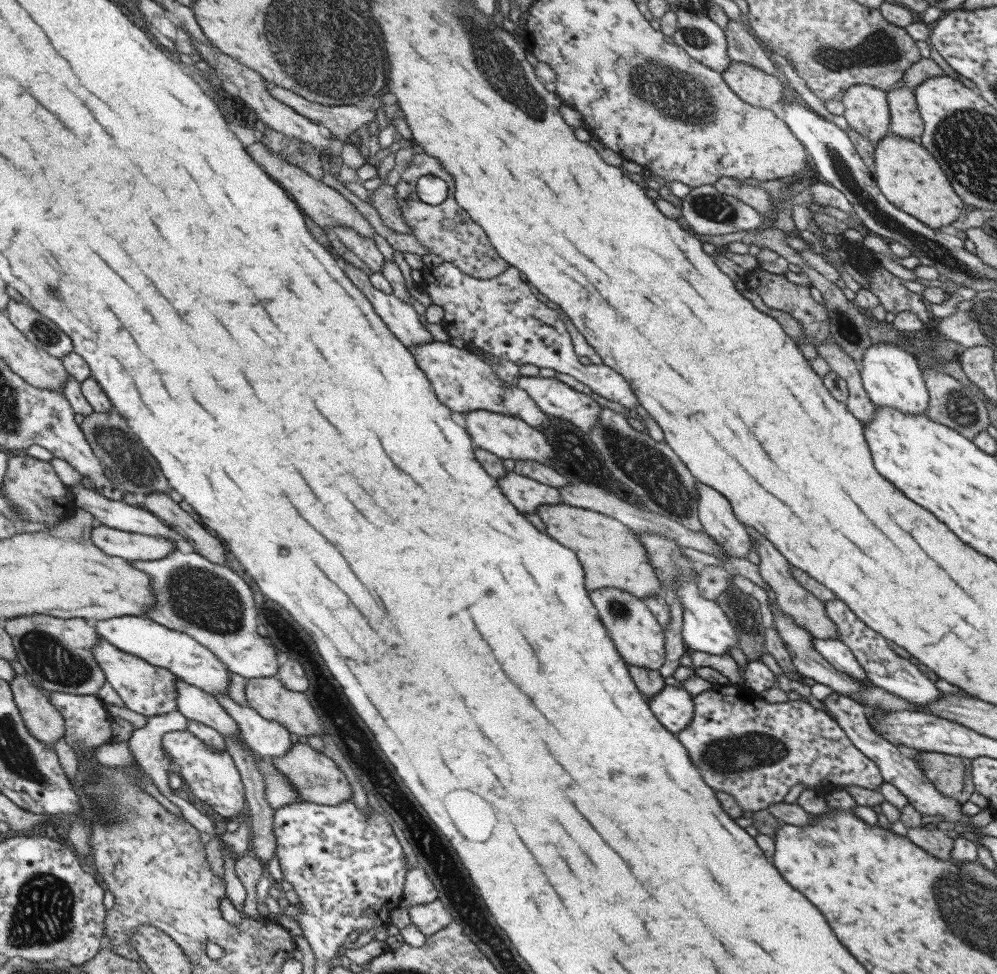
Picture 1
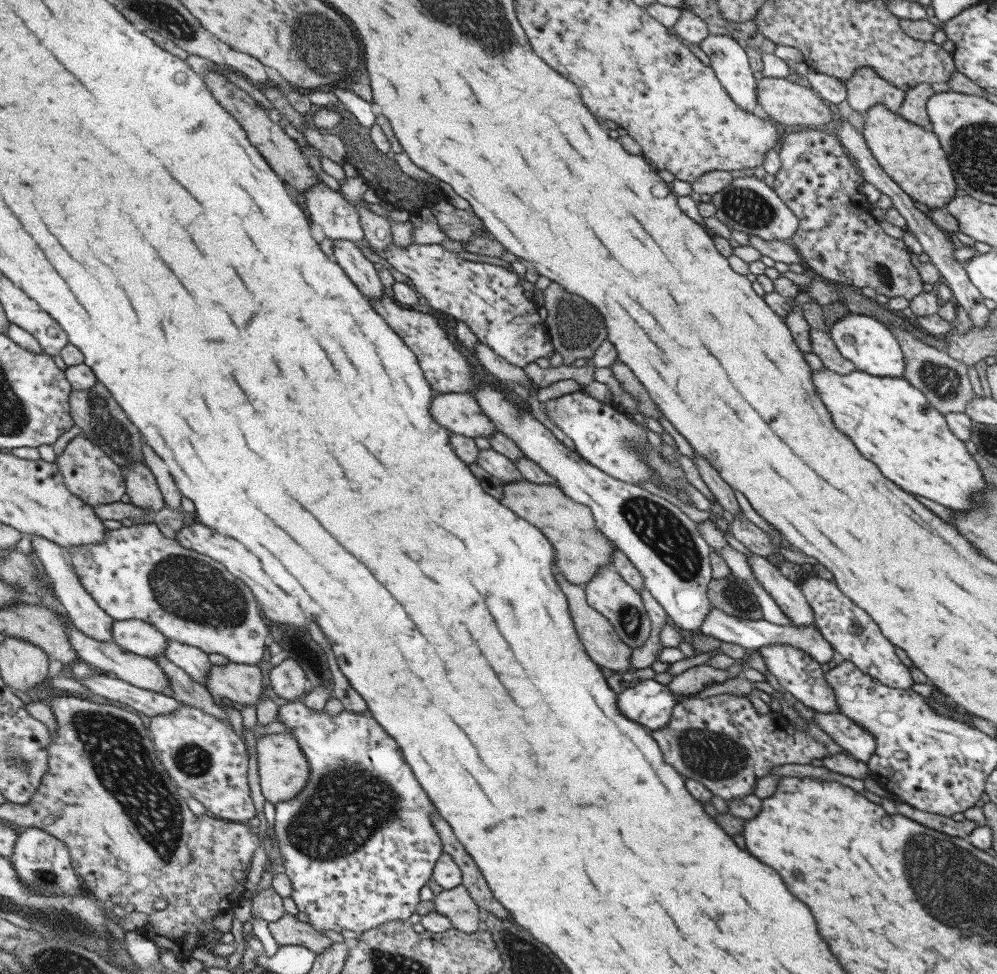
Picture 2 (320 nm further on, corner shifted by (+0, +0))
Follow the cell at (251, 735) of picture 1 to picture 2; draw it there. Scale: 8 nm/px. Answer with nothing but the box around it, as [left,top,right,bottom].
[164,639,211,686]

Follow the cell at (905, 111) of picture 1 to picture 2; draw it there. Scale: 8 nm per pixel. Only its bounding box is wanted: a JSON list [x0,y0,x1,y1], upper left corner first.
[897,83,933,128]

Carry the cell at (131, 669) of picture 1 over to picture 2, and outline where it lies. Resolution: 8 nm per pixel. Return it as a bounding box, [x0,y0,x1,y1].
[32,535,114,641]

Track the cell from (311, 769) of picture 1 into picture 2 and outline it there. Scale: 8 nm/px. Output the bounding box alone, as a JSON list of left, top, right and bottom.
[255,732,309,805]

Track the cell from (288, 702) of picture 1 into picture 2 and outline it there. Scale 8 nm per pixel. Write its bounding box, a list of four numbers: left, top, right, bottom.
[204,661,273,706]

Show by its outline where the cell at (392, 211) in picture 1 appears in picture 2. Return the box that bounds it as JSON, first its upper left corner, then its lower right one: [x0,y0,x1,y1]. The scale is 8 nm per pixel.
[431,201,485,240]

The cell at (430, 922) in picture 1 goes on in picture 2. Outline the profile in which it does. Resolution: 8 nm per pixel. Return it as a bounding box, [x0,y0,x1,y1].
[431,885,480,933]

